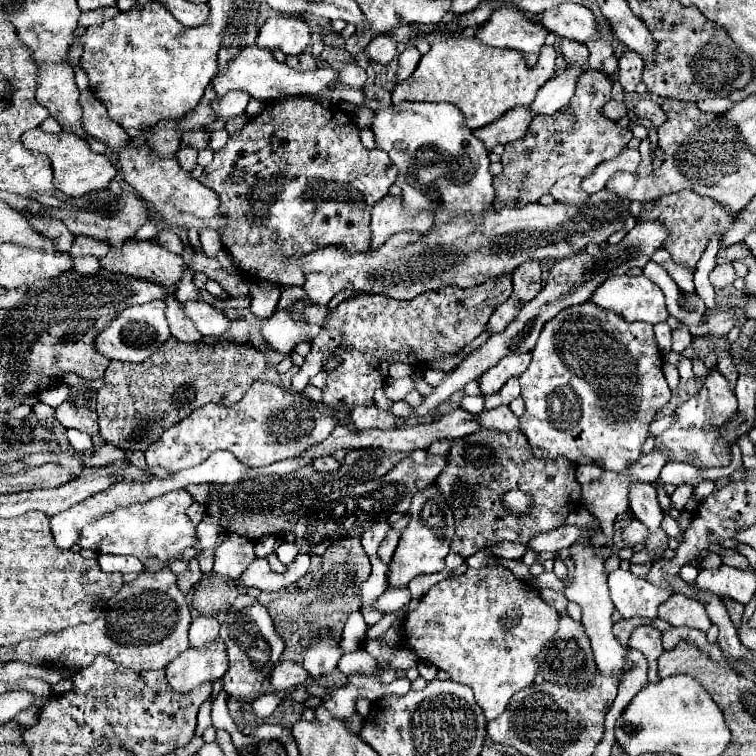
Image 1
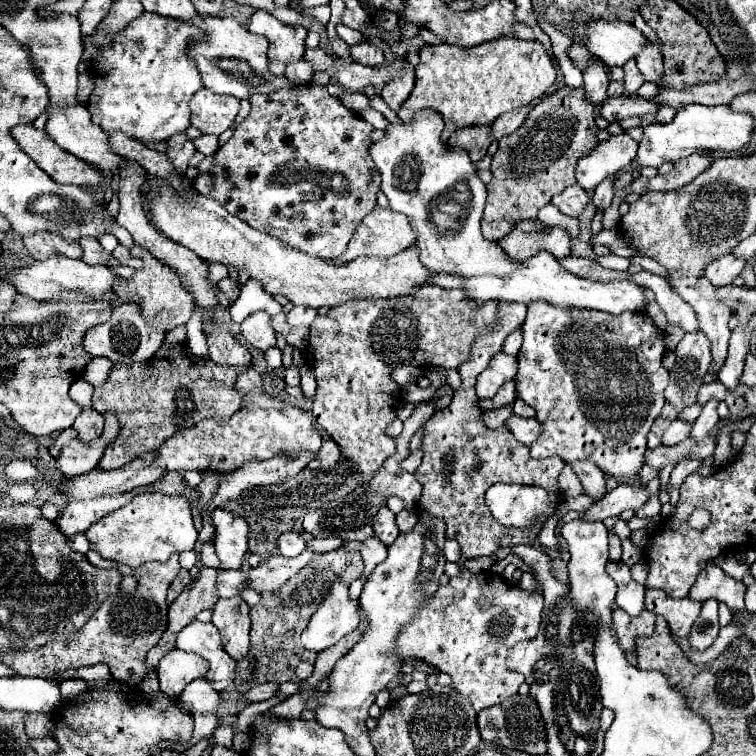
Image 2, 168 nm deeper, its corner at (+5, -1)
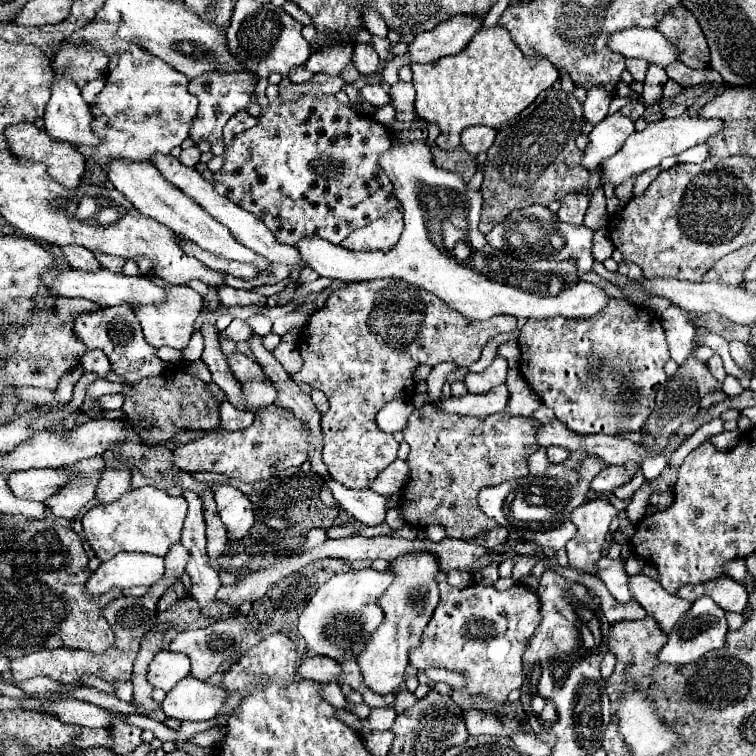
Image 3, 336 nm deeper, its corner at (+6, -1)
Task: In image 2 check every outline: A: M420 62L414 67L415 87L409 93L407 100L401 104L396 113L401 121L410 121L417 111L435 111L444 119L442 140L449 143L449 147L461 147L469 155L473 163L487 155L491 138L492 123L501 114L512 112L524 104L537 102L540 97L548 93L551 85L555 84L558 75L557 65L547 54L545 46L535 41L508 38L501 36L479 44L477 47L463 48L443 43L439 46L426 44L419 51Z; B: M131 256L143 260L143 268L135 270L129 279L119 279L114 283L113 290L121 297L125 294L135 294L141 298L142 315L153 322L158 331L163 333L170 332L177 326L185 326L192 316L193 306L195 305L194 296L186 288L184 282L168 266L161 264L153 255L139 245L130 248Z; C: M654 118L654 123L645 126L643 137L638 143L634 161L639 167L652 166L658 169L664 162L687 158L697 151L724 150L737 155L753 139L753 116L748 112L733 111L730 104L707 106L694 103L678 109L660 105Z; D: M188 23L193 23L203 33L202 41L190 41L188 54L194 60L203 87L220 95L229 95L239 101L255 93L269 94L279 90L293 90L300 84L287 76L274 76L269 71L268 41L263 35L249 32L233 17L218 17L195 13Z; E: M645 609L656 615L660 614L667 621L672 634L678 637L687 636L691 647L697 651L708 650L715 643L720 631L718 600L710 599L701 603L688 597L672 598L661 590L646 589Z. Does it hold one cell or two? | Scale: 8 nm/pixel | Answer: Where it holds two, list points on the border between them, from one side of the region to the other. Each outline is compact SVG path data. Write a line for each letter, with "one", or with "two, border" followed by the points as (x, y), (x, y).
A: two, border (491, 125), (481, 124), (479, 126), (468, 125), (461, 127), (448, 138), (448, 142)
B: one
C: two, border (677, 109), (668, 123), (654, 123)
D: one
E: two, border (702, 603), (700, 612), (694, 621), (688, 637)

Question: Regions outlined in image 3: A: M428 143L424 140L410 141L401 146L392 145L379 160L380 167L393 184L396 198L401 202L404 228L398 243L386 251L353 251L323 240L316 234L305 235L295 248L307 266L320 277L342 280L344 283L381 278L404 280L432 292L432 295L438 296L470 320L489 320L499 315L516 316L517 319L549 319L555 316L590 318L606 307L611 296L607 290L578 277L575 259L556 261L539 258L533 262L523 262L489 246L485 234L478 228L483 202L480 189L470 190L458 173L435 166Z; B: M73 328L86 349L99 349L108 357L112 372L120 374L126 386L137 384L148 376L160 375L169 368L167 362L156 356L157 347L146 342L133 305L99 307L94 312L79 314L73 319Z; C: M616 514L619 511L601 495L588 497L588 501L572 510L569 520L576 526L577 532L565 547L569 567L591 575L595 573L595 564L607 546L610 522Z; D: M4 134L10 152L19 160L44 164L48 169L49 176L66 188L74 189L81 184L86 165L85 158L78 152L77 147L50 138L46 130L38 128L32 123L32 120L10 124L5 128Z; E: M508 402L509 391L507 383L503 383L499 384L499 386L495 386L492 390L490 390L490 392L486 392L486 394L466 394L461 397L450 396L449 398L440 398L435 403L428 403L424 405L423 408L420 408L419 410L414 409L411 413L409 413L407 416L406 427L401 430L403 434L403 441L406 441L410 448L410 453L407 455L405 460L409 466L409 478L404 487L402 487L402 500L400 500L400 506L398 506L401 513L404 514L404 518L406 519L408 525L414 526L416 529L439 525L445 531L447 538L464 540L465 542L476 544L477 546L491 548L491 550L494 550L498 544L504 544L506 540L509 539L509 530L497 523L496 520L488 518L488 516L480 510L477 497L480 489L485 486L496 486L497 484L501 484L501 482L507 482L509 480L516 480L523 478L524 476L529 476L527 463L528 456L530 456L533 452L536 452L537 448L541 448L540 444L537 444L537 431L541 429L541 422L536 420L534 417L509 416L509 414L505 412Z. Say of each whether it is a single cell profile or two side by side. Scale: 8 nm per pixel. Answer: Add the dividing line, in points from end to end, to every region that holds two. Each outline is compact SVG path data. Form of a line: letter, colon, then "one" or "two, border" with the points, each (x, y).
A: one
B: one
C: one
D: one
E: two, border (435, 403), (442, 411), (464, 415), (485, 416), (504, 411)

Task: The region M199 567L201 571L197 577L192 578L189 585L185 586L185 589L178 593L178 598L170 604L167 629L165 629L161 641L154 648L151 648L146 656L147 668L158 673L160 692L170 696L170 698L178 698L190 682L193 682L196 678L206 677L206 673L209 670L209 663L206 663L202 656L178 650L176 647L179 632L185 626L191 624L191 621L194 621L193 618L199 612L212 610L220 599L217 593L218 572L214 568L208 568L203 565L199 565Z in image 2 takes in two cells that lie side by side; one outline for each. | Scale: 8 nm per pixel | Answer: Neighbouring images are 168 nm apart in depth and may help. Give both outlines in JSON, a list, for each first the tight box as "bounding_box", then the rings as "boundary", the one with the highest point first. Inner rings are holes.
[{"bounding_box":[146,565,220,671],"boundary":[[[199,565],[201,571],[185,589],[178,593],[169,606],[167,629],[161,641],[149,650],[146,656],[147,668],[154,671],[165,654],[176,648],[179,632],[194,621],[193,618],[204,610],[212,610],[220,599],[217,591],[218,572],[214,568]]]},{"bounding_box":[154,647,209,698],"boundary":[[[177,647],[165,654],[154,669],[158,673],[160,692],[170,698],[178,698],[190,682],[206,677],[208,670],[209,663],[202,656]]]}]

